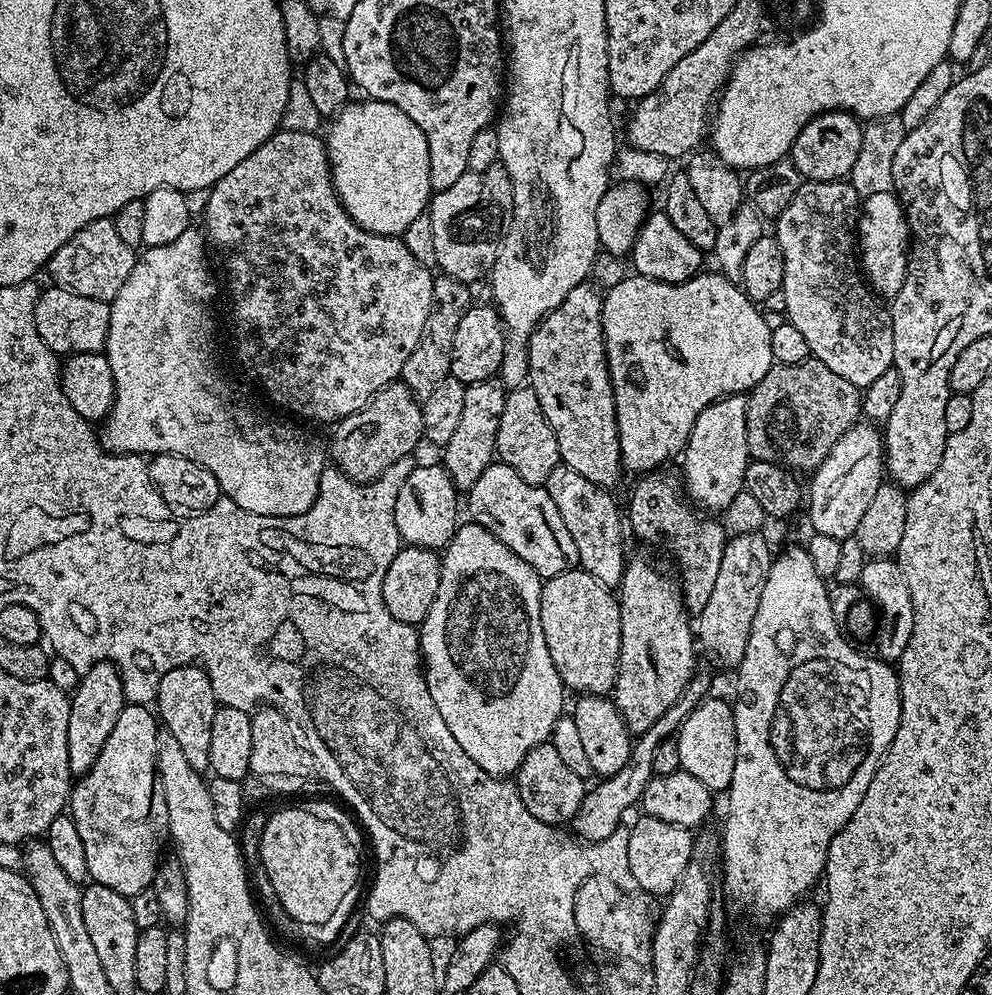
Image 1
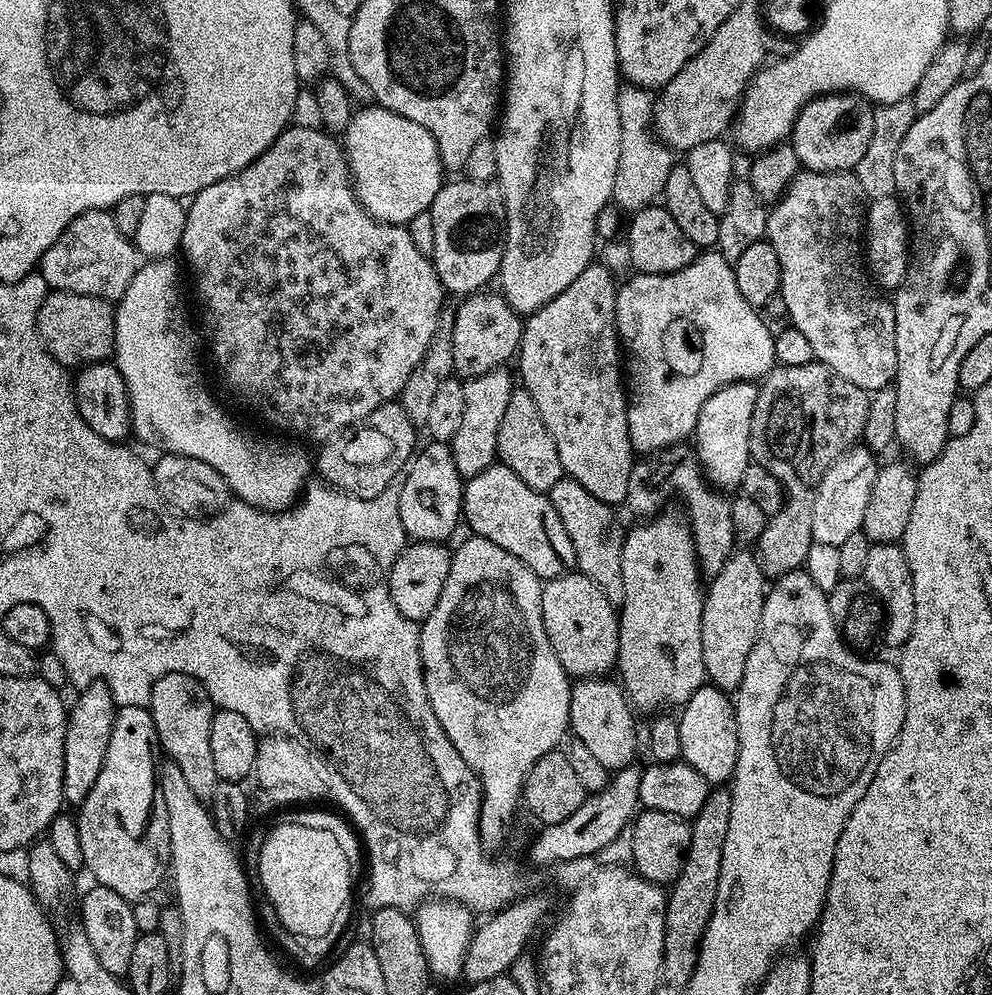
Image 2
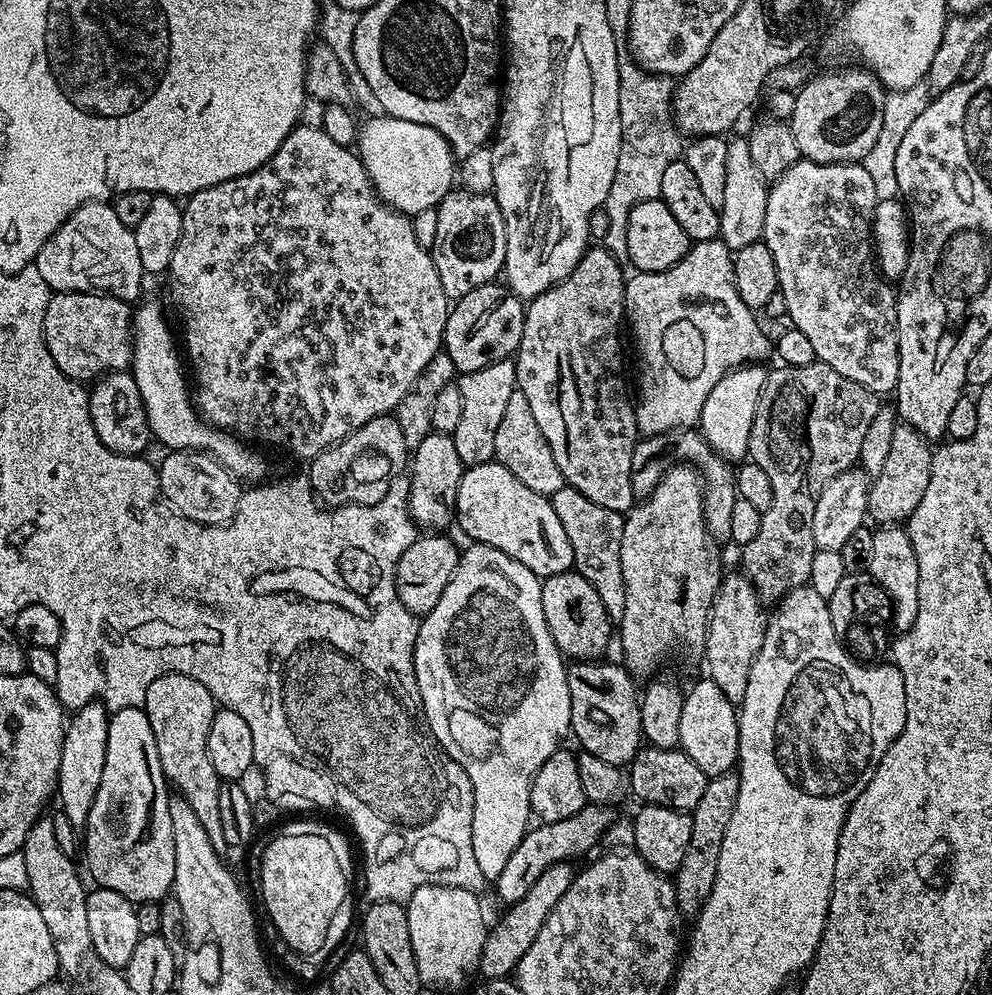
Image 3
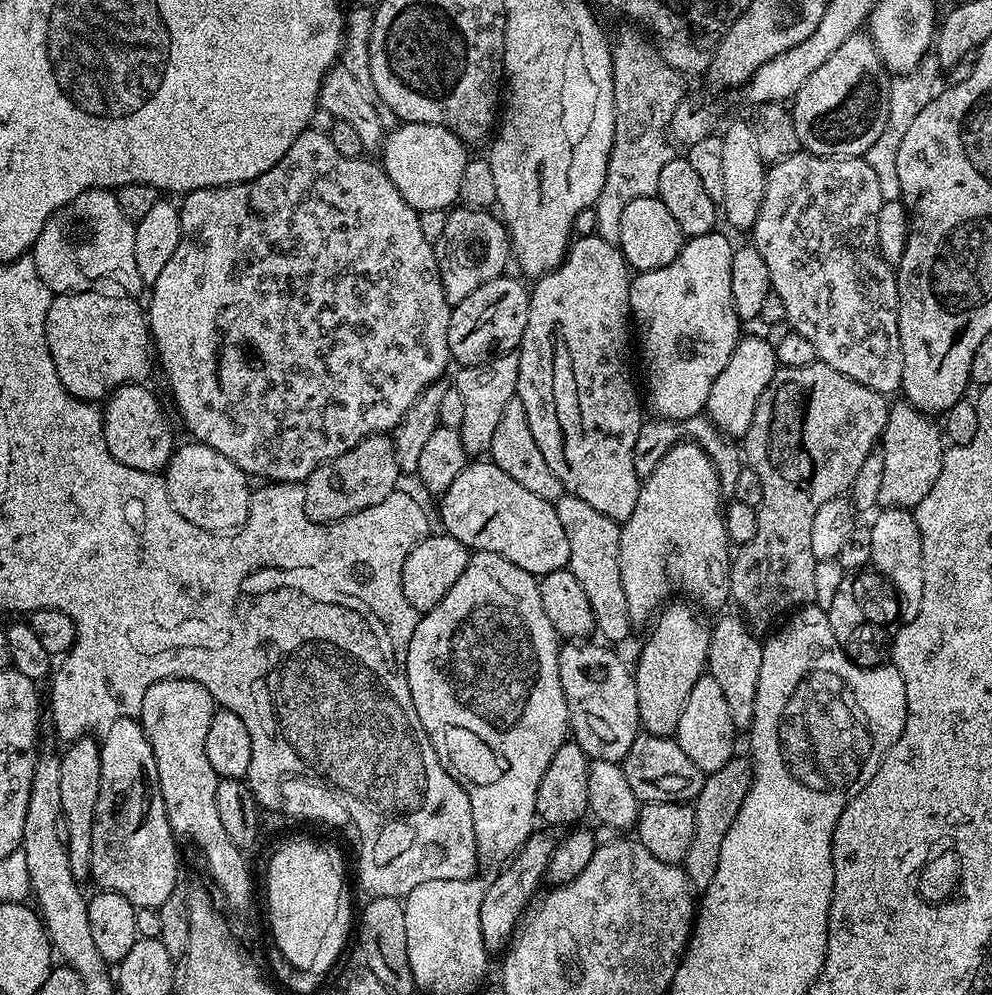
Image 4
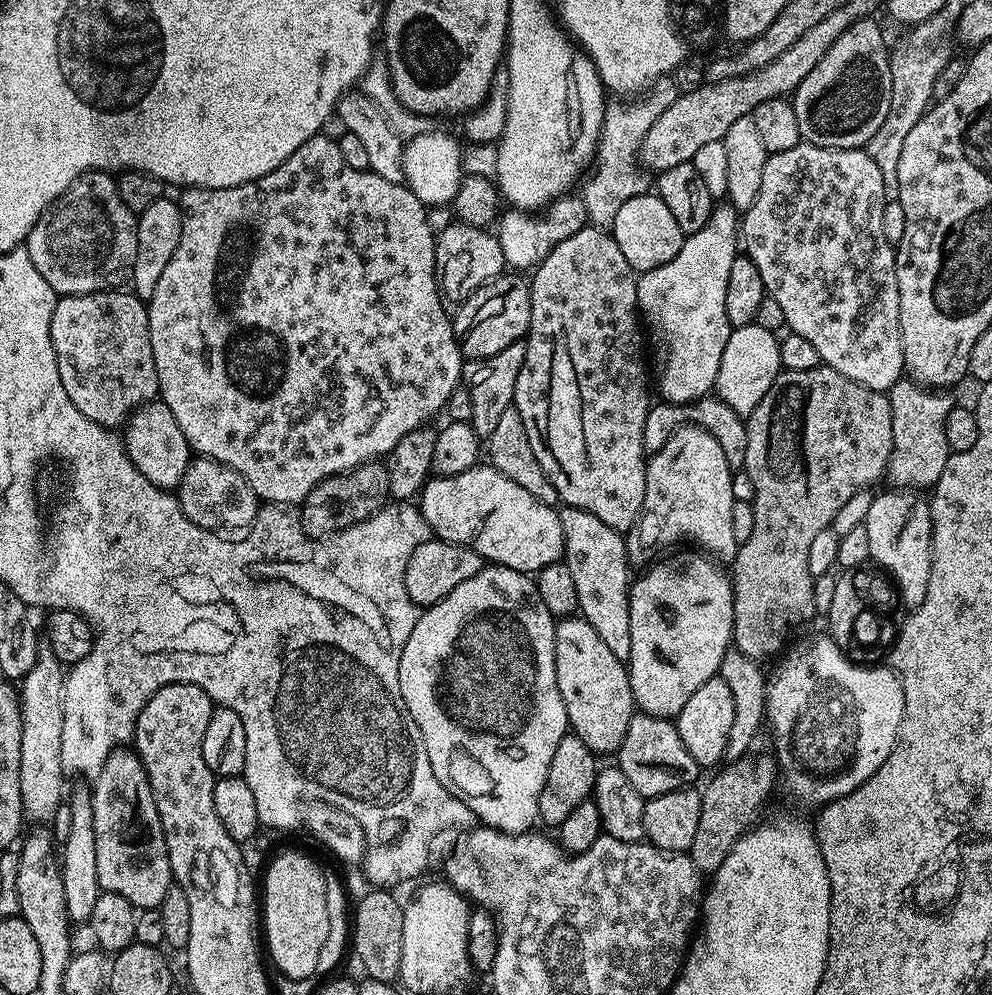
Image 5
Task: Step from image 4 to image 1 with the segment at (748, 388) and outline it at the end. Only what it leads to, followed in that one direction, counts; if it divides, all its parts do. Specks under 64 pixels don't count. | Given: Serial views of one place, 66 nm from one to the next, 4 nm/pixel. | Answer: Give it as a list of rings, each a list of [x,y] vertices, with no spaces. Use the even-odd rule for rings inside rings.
[[[743,395],[723,396],[698,414],[698,422],[690,430],[688,447],[682,453],[682,483],[689,501],[709,513],[723,513],[731,500],[745,491],[744,475],[750,461],[746,442],[747,405]]]

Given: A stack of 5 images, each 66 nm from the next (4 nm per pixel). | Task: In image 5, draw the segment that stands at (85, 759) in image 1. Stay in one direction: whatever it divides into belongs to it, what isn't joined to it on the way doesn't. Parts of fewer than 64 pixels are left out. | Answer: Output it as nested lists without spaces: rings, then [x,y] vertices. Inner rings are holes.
[[[71,785],[66,796],[66,812],[68,808],[68,833],[64,836],[64,853],[60,856],[59,891],[75,920],[91,921],[94,902],[98,902],[102,891],[98,882],[98,852],[94,850],[94,806],[92,805],[92,788],[89,785]]]

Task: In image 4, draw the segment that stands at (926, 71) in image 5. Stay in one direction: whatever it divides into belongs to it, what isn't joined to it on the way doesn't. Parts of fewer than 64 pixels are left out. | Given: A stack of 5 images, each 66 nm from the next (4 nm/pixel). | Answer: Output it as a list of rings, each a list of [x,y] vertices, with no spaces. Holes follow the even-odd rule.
[[[929,54],[913,72],[897,75],[890,83],[890,114],[886,114],[886,126],[882,129],[882,134],[878,134],[874,146],[870,146],[866,153],[870,170],[874,170],[878,178],[878,187],[882,189],[884,201],[901,199],[898,186],[898,149],[902,146],[903,136],[910,131],[914,118],[918,118],[918,114],[922,114],[922,110],[926,110],[926,106],[935,98],[938,91],[936,79],[939,76],[942,76],[940,61],[935,55]]]

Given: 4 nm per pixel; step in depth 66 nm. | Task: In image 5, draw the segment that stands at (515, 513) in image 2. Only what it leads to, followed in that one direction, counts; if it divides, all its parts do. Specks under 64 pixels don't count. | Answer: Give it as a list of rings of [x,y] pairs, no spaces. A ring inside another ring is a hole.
[[[477,466],[467,468],[457,476],[436,476],[429,479],[419,493],[418,507],[435,539],[473,548],[485,561],[501,564],[510,570],[535,574],[563,557],[564,535],[559,511],[553,505],[538,502],[534,494],[522,490],[518,482],[510,482],[510,478],[506,478],[506,474],[502,474],[497,468]]]

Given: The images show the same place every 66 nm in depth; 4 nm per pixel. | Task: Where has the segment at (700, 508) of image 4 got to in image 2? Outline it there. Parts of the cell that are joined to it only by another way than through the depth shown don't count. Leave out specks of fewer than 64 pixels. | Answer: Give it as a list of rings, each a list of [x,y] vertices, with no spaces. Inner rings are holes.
[[[665,510],[651,518],[645,519],[637,528],[629,527],[624,534],[624,545],[622,546],[622,590],[624,597],[618,606],[620,618],[620,633],[618,634],[618,654],[616,655],[616,668],[619,683],[624,689],[625,696],[628,697],[629,704],[637,713],[652,712],[659,713],[667,704],[677,704],[683,706],[688,703],[688,699],[693,696],[699,688],[705,687],[706,677],[704,674],[704,655],[702,654],[702,610],[704,609],[705,589],[700,588],[702,573],[700,565],[696,563],[696,551],[694,550],[694,538],[688,528],[688,521],[683,515],[675,516],[672,510]]]

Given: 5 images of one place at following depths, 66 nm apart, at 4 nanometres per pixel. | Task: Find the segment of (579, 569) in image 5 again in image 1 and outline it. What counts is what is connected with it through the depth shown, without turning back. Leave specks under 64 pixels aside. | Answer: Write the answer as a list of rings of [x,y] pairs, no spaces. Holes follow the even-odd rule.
[[[563,462],[554,466],[546,487],[550,498],[554,498],[554,506],[558,506],[558,514],[562,514],[562,522],[566,522],[566,530],[570,530],[570,538],[574,538],[579,567],[598,578],[598,582],[607,588],[615,589],[624,577],[626,524],[622,519],[621,505],[620,508],[616,505],[613,493],[590,482],[590,478],[582,478],[578,470],[570,470],[570,466]]]

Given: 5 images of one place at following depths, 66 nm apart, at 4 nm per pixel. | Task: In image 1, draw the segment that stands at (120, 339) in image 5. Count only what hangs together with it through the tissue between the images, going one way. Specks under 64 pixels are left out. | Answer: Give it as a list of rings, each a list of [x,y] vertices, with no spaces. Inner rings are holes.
[[[59,286],[45,287],[41,291],[38,302],[34,306],[34,326],[38,326],[38,334],[42,334],[42,342],[46,342],[46,346],[57,357],[63,358],[78,354],[86,354],[87,352],[103,352],[104,343],[106,342],[106,334],[110,330],[110,303],[106,300],[98,298],[86,298],[82,294],[74,294],[68,288]]]

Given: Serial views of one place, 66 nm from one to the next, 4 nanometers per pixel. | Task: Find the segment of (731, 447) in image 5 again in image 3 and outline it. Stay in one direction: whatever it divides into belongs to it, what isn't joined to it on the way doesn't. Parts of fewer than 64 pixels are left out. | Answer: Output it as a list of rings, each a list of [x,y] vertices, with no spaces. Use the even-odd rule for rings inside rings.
[[[695,427],[677,428],[674,432],[663,432],[637,439],[630,454],[630,486],[636,498],[646,498],[658,486],[658,482],[671,468],[691,466],[700,473],[704,485],[704,521],[708,534],[717,542],[730,541],[730,526],[734,522],[734,502],[737,469],[723,456],[719,456],[706,442],[706,438]]]

